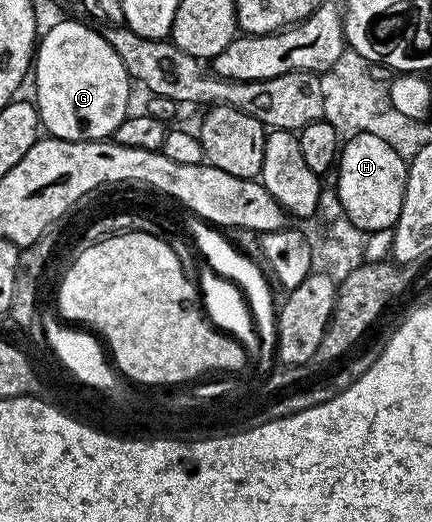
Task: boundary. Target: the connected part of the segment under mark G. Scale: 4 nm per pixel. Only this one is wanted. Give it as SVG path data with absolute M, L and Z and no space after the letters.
M65 21L39 38L39 45L35 51L35 79L35 105L39 111L40 125L49 126L50 135L68 142L102 141L106 136L112 135L122 118L130 113L131 79L127 68L123 68L119 56L115 56L113 49L106 46L104 37L99 36L98 31L96 34L95 31L88 30L81 22Z

